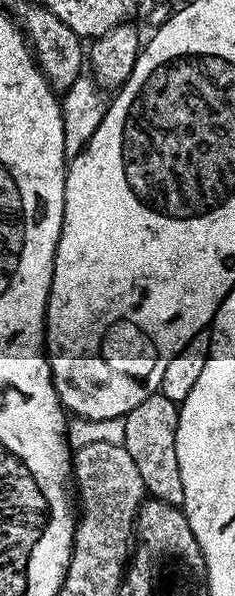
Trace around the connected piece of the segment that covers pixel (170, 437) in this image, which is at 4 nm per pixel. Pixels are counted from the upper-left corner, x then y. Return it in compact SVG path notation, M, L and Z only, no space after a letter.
M160 391L148 395L144 403L132 407L132 411L125 416L125 436L123 445L128 455L136 459L136 468L140 471L140 479L144 479L147 494L155 501L163 501L169 505L181 507L184 503L184 483L180 479L180 459L176 459L176 427L178 426L179 402L168 399Z

